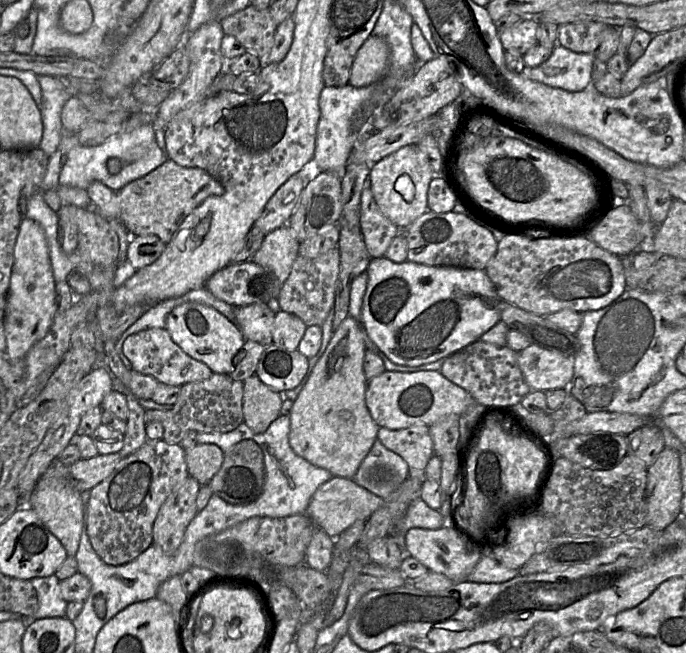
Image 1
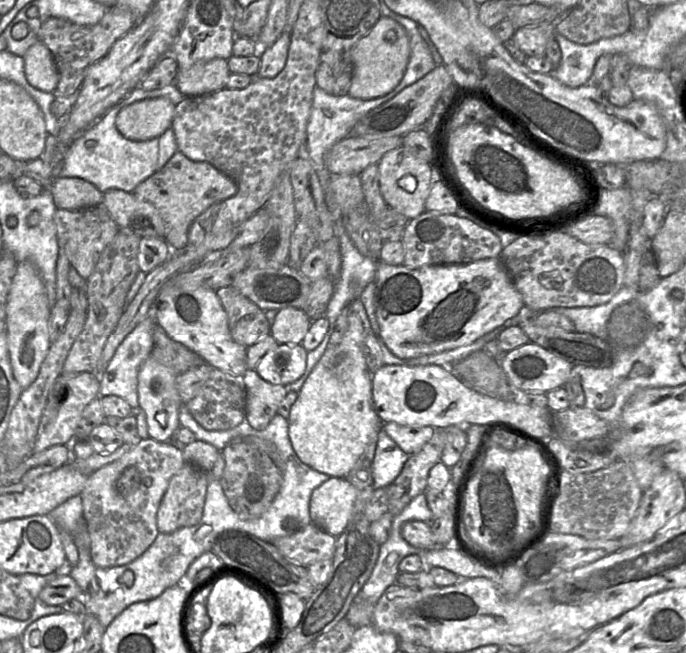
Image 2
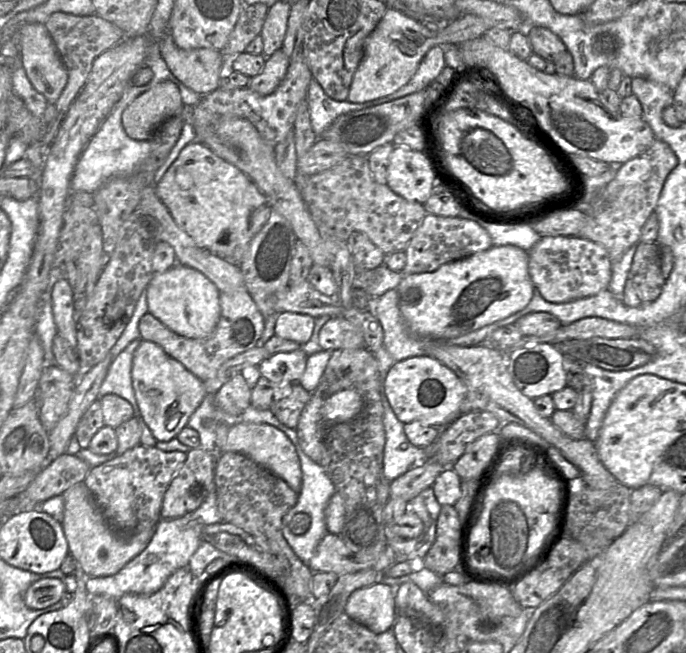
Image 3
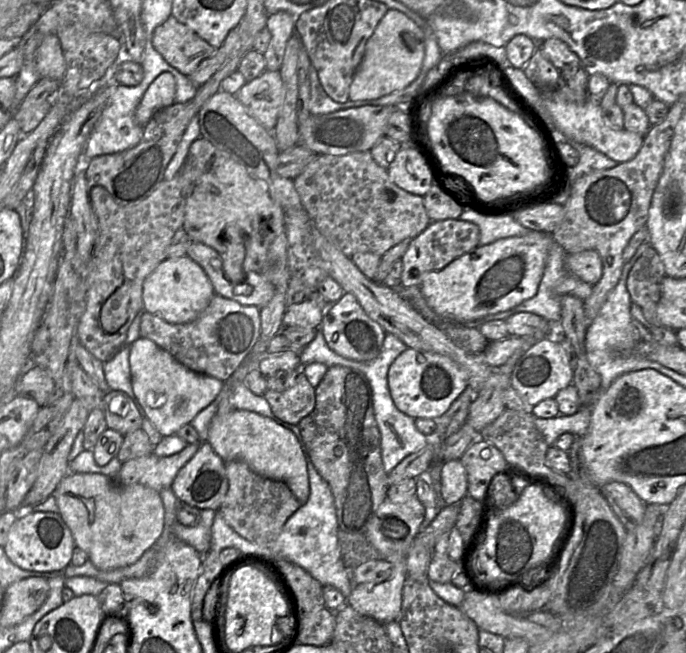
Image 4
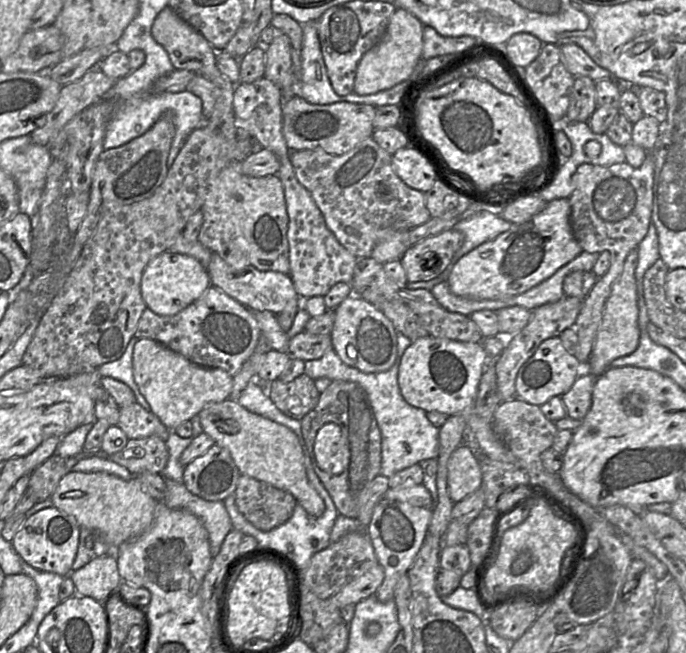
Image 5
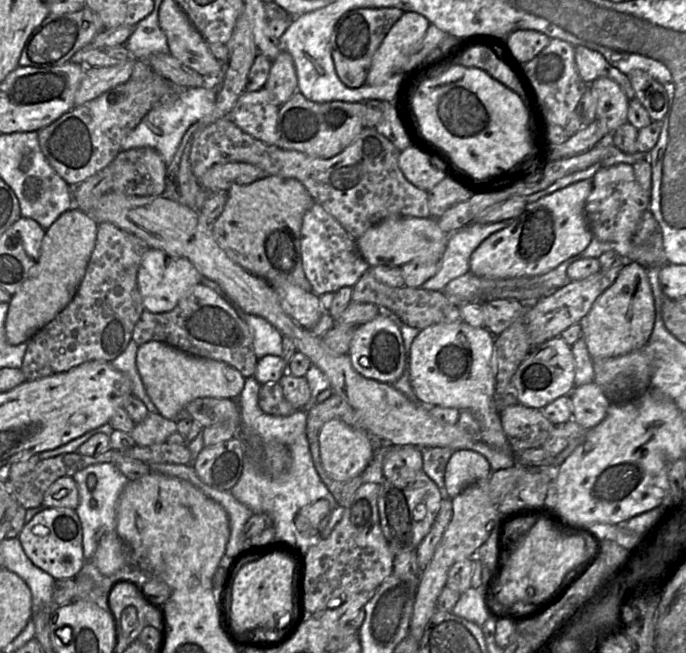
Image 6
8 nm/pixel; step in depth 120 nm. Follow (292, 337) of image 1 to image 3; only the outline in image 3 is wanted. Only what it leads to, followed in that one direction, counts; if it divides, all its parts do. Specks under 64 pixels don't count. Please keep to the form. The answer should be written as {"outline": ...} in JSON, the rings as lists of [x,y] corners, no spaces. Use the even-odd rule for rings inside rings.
{"outline":[[[291,311],[276,314],[274,333],[276,336],[305,344],[312,336],[315,318]]]}

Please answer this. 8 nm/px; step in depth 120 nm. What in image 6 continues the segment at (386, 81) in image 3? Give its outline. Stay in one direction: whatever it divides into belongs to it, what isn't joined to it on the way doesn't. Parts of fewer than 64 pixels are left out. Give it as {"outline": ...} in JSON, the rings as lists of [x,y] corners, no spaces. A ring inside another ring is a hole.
{"outline":[[[403,12],[372,56],[366,85],[377,86],[400,71],[413,47],[424,37],[430,22],[416,12]]]}

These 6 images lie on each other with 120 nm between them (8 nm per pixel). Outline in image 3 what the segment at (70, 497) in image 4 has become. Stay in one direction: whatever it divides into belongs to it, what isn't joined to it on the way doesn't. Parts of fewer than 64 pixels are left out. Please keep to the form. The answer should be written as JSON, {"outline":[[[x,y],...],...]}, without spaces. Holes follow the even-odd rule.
{"outline":[[[84,482],[71,486],[62,493],[62,496],[64,499],[62,528],[68,543],[68,554],[71,554],[84,572],[91,577],[117,574],[147,547],[155,533],[155,527],[141,527],[128,536],[114,532],[105,522]]]}

